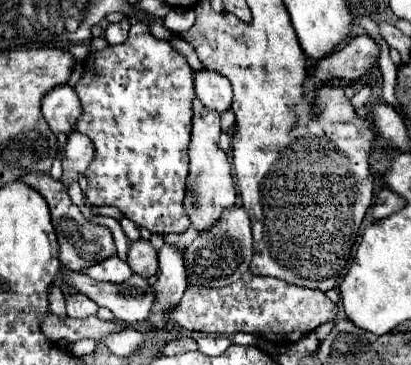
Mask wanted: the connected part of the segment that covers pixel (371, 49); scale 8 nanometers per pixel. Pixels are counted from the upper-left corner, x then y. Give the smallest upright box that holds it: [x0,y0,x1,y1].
[306,35,380,97]

